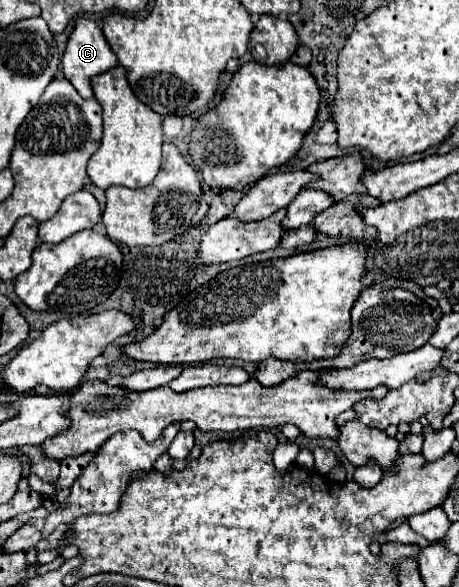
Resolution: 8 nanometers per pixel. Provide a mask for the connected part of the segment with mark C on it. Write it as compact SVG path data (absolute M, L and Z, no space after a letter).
M85 17L77 19L77 23L75 23L71 35L69 35L63 59L61 59L61 69L63 69L65 79L71 81L71 85L77 89L77 93L81 93L83 97L89 99L89 97L93 97L93 89L91 89L89 79L93 75L109 71L115 65L117 65L117 57L111 53L111 47L107 43L103 31L97 27L97 23L91 21L91 19L85 19Z

